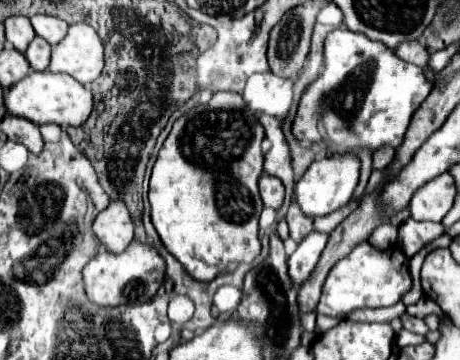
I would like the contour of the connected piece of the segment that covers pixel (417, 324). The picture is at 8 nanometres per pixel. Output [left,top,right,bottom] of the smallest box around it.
[399,312,429,336]

